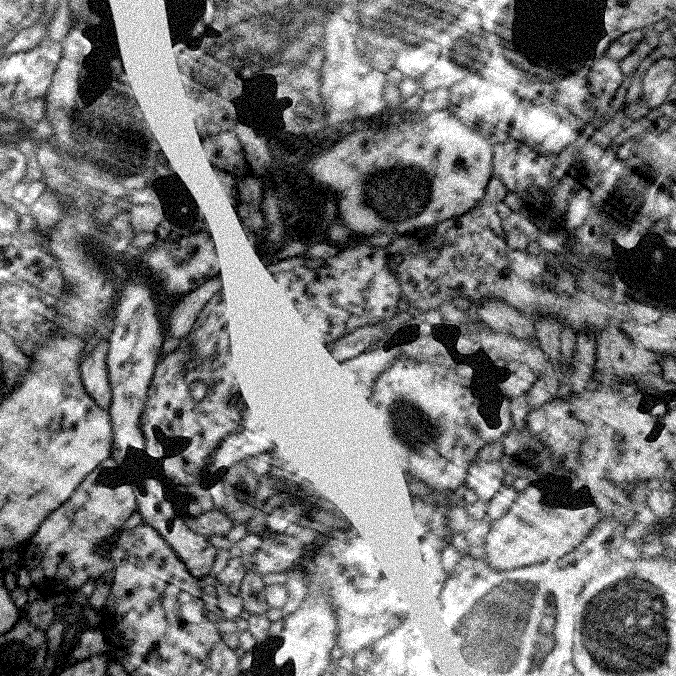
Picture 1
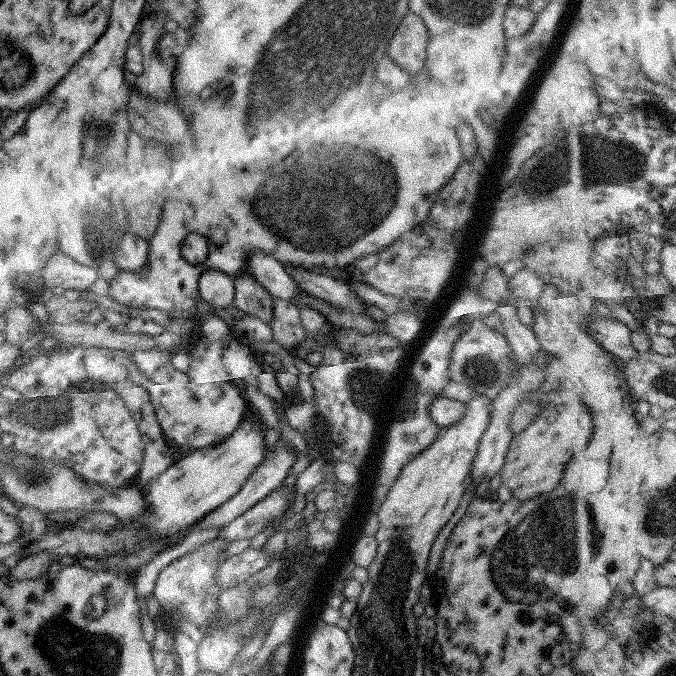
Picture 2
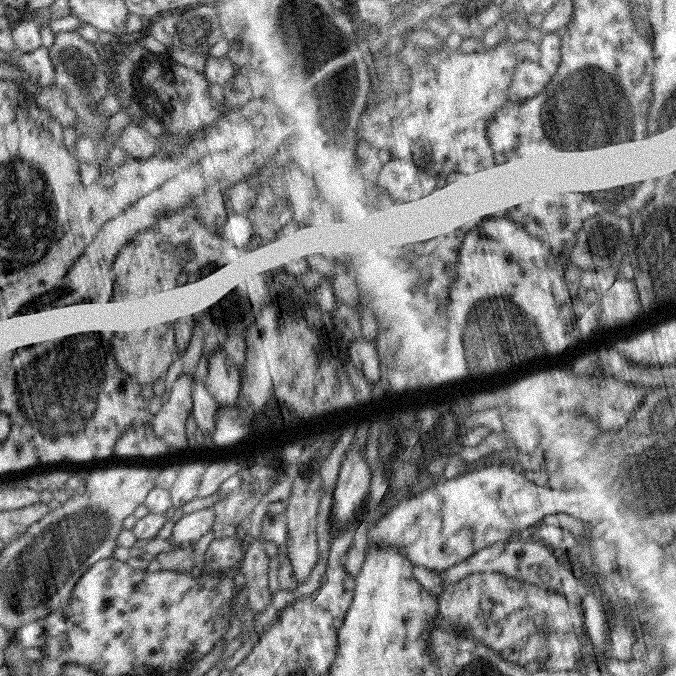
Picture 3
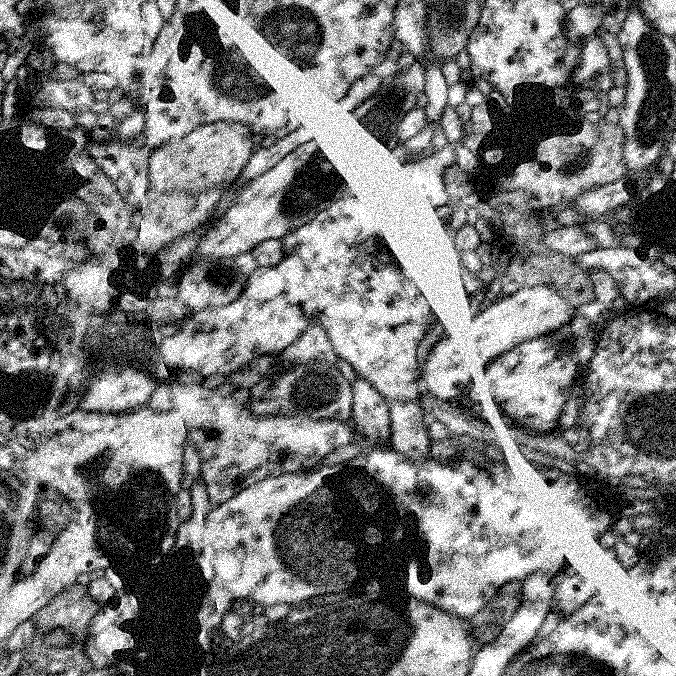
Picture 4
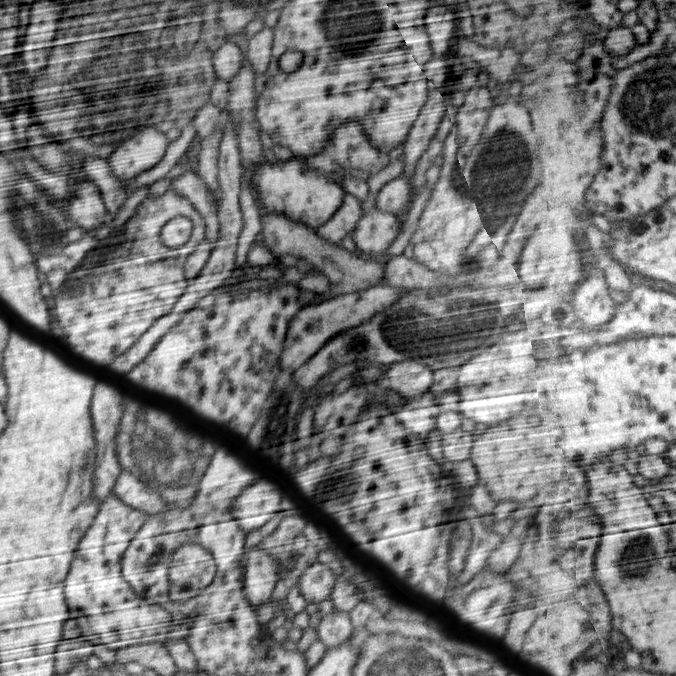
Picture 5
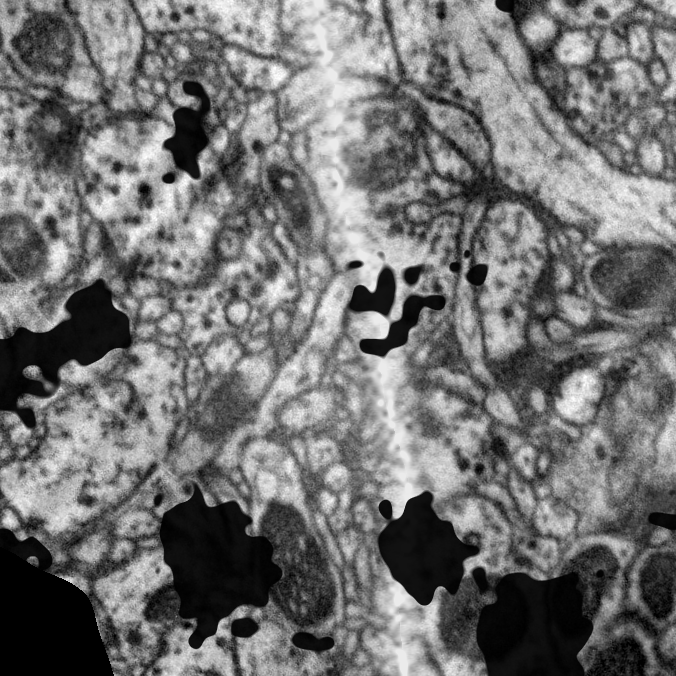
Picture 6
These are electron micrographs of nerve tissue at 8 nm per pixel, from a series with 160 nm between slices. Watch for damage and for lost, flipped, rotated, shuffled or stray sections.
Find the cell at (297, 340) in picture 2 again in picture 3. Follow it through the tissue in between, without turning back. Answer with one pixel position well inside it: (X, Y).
(522, 429)

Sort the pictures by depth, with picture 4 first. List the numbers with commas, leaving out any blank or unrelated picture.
4, 2, 3, 1, 6, 5

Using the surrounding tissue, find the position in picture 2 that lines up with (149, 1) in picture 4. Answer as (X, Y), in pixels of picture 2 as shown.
(663, 571)

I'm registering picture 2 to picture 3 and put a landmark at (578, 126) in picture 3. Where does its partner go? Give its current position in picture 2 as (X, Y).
(460, 11)

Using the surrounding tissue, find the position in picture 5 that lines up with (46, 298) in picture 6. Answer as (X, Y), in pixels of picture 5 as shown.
(533, 521)

